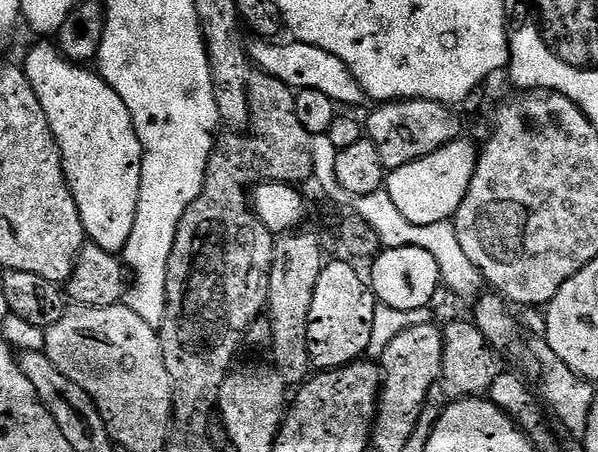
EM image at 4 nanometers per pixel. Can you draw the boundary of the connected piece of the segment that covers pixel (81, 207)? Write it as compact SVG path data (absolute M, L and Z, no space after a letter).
M52 44L34 47L29 52L28 59L22 62L22 69L30 80L30 88L34 88L34 96L38 96L38 104L42 104L42 112L46 112L46 120L50 124L50 132L58 144L58 152L62 160L64 175L68 181L68 187L74 196L74 204L78 204L78 216L82 216L82 228L84 229L85 239L106 252L119 255L126 248L126 240L130 240L130 232L134 232L134 220L138 212L138 196L140 195L140 185L142 184L142 164L144 163L144 149L138 140L138 132L130 120L130 112L126 108L126 104L122 104L122 96L118 96L118 92L114 92L114 88L110 88L110 84L106 84L106 80L102 80L95 69L89 68L84 64L64 61L60 51Z

